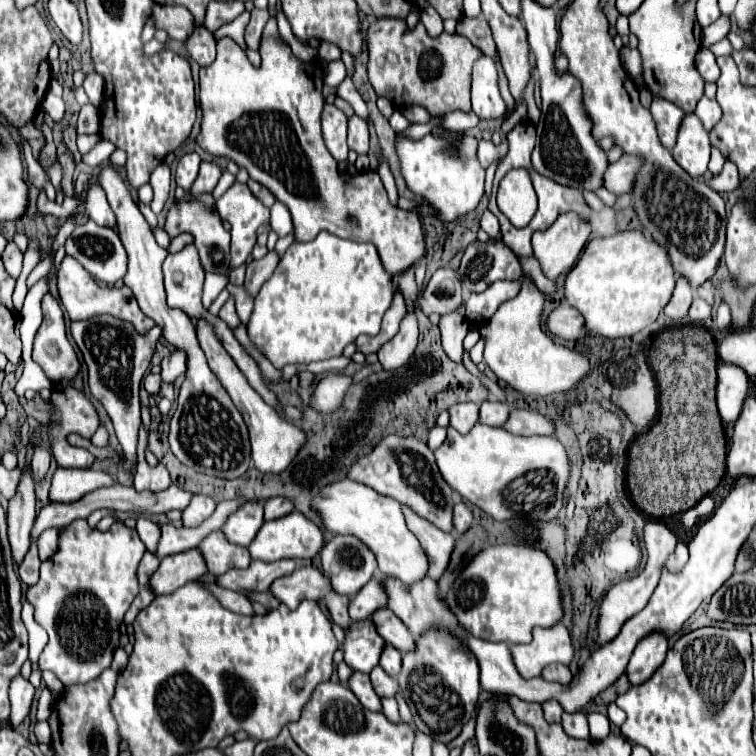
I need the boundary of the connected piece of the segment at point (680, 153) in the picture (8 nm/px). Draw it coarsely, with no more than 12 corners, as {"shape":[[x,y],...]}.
{"shape":[[684,117],[672,157],[694,179],[708,171],[710,139]]}

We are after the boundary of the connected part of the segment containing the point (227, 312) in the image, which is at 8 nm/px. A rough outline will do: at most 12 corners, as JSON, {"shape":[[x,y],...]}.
{"shape":[[231,295],[221,308],[219,317],[236,329],[240,319]]}

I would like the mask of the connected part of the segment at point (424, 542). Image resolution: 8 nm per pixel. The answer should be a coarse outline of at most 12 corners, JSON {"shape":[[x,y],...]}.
{"shape":[[404,507],[406,523],[440,581],[456,539]]}

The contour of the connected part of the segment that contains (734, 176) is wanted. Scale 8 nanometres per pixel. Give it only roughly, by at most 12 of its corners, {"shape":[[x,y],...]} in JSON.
{"shape":[[726,161],[722,173],[710,179],[716,191],[742,187],[738,167]]}

